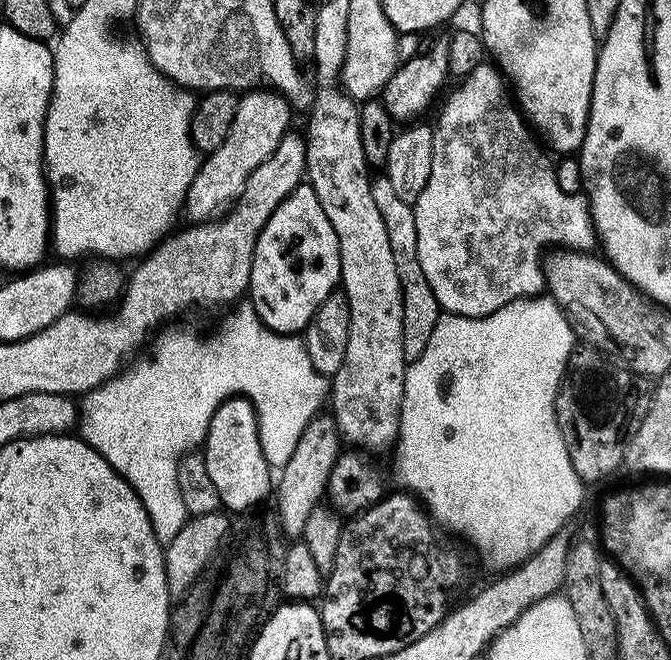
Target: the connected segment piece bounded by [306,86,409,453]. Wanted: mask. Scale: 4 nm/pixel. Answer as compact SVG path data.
M336 86L336 88L320 89L317 87L308 114L308 132L306 131L306 180L307 183L312 185L314 194L318 194L318 202L322 202L322 211L326 213L326 218L330 218L330 226L334 226L334 234L338 238L338 246L340 247L340 284L342 285L342 294L347 298L348 305L350 306L350 338L346 341L346 359L342 361L342 366L338 370L338 374L331 377L330 380L330 408L332 404L330 412L336 421L336 428L340 432L341 437L347 443L349 440L352 443L349 445L353 449L363 450L365 453L380 452L383 448L391 449L400 435L402 394L404 393L406 370L409 366L409 361L405 360L402 354L402 286L400 285L400 275L398 274L398 266L394 266L394 250L390 250L390 234L386 234L386 222L382 222L382 213L378 211L378 206L374 202L368 159L362 150L362 130L358 130L360 104L353 100L344 91L343 87Z

